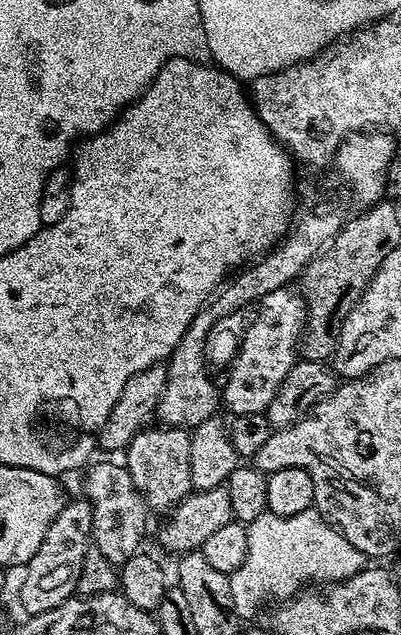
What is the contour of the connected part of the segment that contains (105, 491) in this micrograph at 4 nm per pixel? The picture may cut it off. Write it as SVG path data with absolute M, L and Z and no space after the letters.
M94 461L84 471L86 474L83 498L91 504L93 513L91 542L99 548L100 552L103 552L103 555L107 556L111 565L119 568L132 554L142 549L141 541L145 538L147 507L145 501L141 499L141 494L135 488L128 470L120 461L96 462Z

